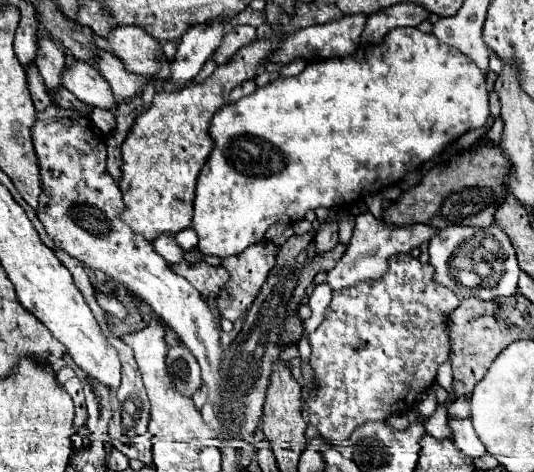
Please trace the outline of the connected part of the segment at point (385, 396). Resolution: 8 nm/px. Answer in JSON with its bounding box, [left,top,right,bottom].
[306,254,460,446]

